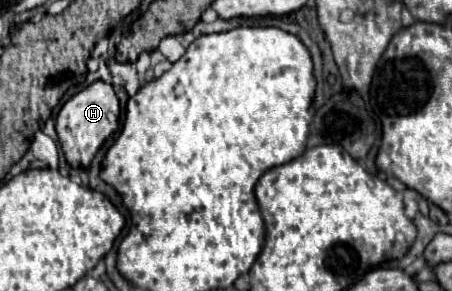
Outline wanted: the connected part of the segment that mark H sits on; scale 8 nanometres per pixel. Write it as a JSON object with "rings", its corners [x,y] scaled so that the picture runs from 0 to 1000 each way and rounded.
{"rings":[[[208,282],[181,316],[164,323],[128,385],[124,405],[124,454],[137,502],[137,522],[159,577],[195,577],[217,509],[261,447],[261,330],[252,323],[248,296],[235,282]]]}

